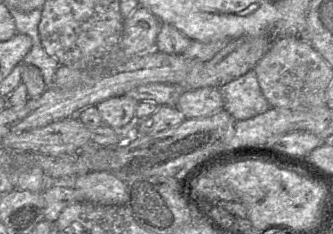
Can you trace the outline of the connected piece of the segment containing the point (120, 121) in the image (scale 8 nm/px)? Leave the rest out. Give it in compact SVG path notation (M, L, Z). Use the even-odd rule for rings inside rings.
M128 96L106 99L96 105L103 124L112 128L133 125L138 101Z

